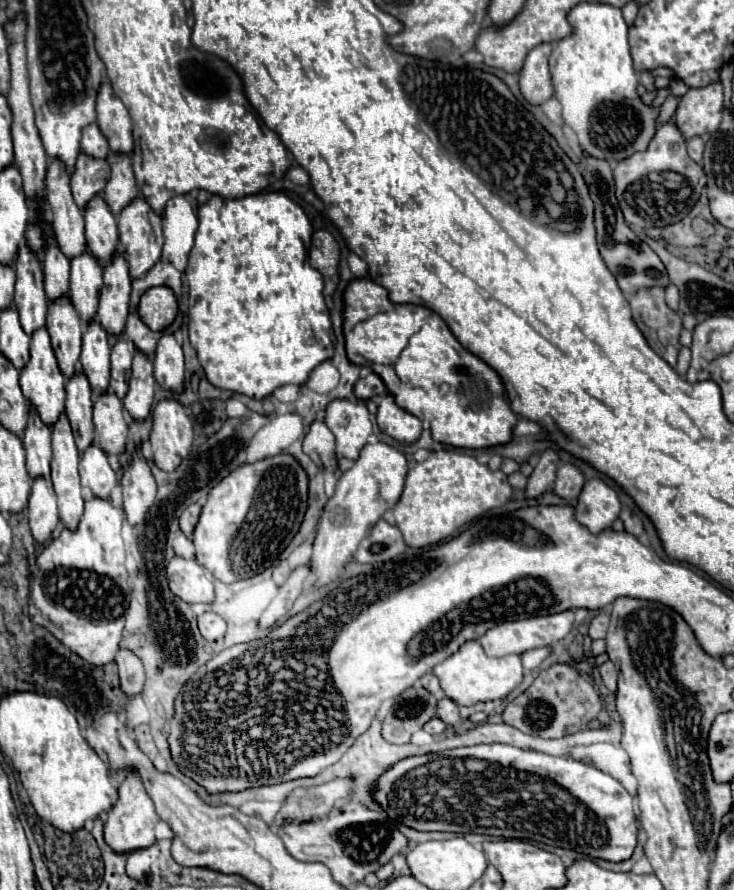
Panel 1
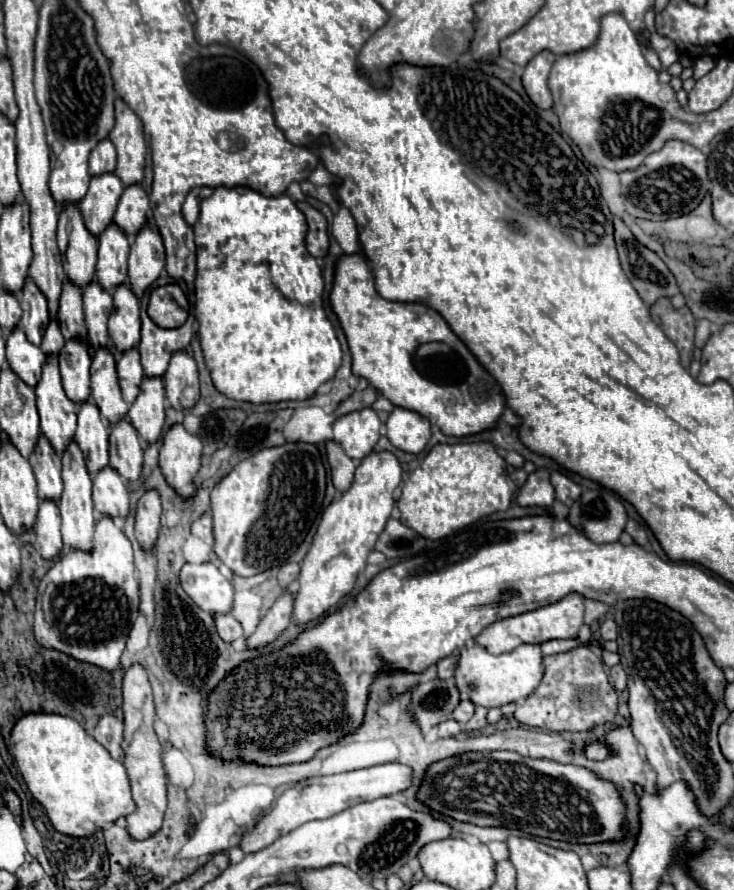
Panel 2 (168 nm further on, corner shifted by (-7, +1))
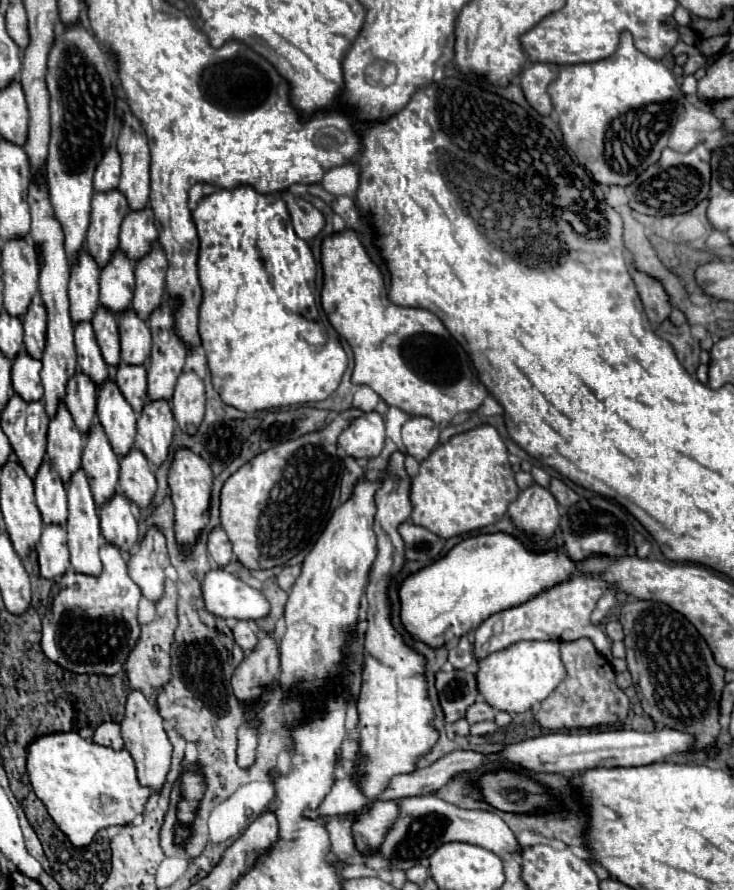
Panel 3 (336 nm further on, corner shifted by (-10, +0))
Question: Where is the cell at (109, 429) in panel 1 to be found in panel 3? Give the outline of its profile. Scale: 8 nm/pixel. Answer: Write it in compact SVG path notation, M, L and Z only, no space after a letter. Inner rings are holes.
M133 449L129 455L121 457L121 473L119 473L119 489L121 493L135 503L139 509L145 509L155 497L155 475L149 467L145 455Z

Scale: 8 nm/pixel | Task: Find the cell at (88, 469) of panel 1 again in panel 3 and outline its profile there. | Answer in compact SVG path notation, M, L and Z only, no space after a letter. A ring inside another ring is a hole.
M115 495L101 509L101 533L107 543L119 547L125 555L135 547L139 539L137 519L131 513L131 503L125 495Z

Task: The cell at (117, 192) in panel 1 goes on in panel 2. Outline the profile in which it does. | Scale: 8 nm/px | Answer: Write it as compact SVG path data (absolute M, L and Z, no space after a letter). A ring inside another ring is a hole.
M130 184L124 188L116 214L114 214L114 222L128 234L134 236L146 222L148 216L148 208L150 208L150 200L146 190L140 184Z

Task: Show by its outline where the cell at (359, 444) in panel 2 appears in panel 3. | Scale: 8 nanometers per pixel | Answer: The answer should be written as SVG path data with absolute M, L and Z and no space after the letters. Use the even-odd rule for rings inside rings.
M375 411L355 419L341 435L339 445L349 457L371 459L377 457L385 445L385 423Z

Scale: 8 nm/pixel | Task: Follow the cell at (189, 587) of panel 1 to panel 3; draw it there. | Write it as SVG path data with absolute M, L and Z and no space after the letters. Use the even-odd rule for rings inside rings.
M215 569L215 571L209 571L205 575L205 581L203 581L203 599L205 599L207 611L211 611L213 615L223 617L223 619L235 617L235 619L257 621L257 619L263 619L263 617L269 615L269 601L263 595L263 591L247 585L237 575L229 573L225 569Z

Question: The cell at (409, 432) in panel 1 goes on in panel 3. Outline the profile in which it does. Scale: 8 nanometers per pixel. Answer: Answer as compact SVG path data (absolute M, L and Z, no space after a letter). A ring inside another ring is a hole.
M413 417L403 425L403 445L407 455L423 461L439 441L439 427L429 417Z

